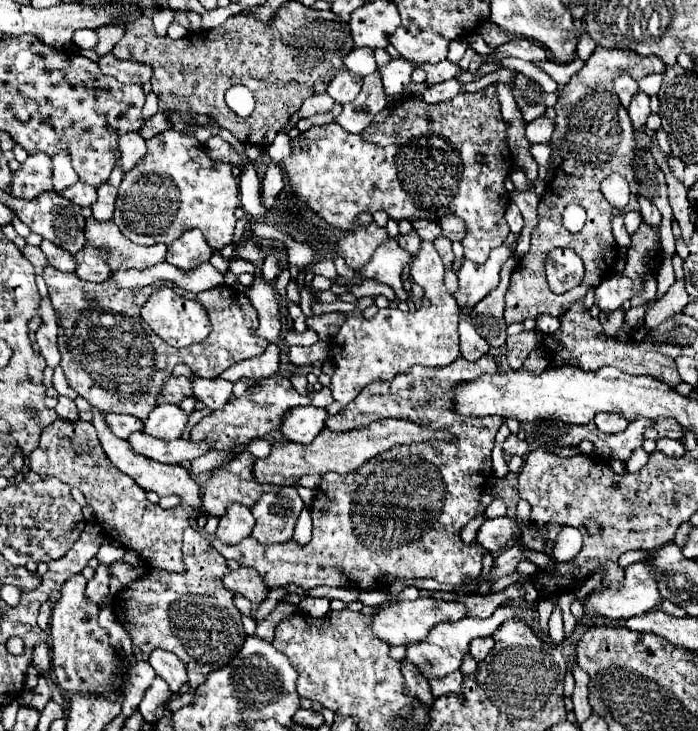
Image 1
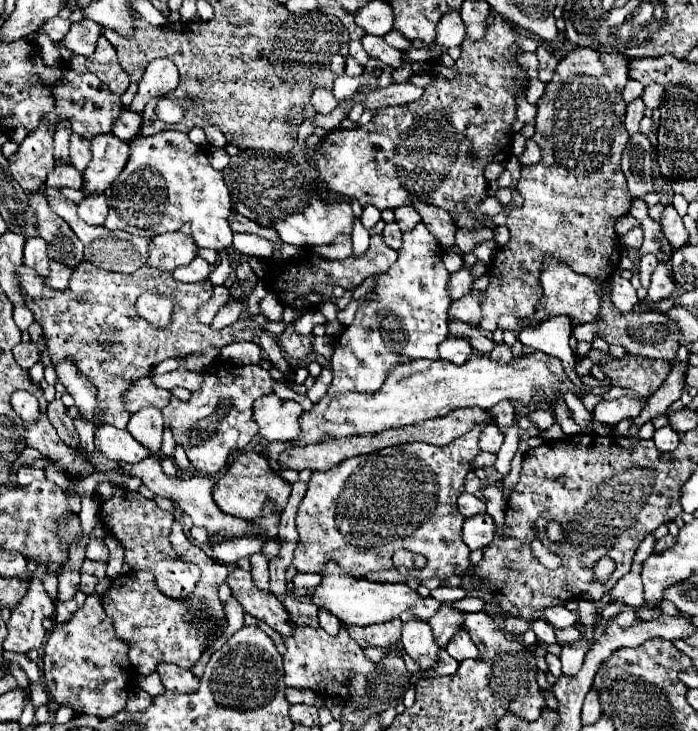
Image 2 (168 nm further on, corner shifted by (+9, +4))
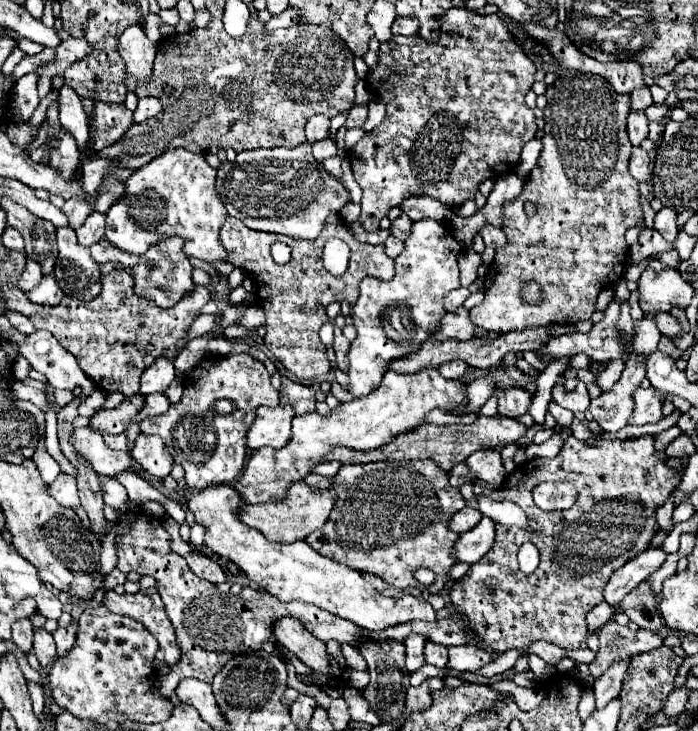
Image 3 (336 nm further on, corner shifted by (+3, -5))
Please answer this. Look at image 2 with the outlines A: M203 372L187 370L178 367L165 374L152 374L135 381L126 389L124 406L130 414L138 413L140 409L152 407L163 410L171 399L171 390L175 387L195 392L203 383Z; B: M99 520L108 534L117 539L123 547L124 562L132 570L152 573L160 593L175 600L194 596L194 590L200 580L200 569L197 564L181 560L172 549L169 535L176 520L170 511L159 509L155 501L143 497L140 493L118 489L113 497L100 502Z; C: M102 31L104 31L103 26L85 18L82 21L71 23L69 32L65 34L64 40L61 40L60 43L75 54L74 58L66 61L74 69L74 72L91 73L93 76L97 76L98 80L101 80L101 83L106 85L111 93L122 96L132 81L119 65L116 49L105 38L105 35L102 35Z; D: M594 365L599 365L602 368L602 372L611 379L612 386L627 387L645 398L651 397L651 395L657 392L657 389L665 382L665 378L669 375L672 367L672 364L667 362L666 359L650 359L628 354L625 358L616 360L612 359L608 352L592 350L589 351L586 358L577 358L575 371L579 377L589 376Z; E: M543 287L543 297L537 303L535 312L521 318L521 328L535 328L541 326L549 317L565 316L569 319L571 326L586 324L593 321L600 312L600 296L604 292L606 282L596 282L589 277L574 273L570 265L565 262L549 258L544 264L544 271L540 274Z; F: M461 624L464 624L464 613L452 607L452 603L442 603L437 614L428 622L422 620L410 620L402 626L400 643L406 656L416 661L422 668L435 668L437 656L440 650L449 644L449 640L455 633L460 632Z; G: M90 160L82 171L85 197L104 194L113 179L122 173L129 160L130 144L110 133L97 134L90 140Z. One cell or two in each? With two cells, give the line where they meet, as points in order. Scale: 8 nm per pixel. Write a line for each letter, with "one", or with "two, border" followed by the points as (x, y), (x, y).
A: two, border (151, 375), (150, 379), (156, 386), (170, 390)
B: one
C: two, border (102, 35), (96, 40), (95, 48), (90, 54), (75, 57)
D: one
E: one
F: two, border (428, 622), (432, 636), (441, 648)
G: one

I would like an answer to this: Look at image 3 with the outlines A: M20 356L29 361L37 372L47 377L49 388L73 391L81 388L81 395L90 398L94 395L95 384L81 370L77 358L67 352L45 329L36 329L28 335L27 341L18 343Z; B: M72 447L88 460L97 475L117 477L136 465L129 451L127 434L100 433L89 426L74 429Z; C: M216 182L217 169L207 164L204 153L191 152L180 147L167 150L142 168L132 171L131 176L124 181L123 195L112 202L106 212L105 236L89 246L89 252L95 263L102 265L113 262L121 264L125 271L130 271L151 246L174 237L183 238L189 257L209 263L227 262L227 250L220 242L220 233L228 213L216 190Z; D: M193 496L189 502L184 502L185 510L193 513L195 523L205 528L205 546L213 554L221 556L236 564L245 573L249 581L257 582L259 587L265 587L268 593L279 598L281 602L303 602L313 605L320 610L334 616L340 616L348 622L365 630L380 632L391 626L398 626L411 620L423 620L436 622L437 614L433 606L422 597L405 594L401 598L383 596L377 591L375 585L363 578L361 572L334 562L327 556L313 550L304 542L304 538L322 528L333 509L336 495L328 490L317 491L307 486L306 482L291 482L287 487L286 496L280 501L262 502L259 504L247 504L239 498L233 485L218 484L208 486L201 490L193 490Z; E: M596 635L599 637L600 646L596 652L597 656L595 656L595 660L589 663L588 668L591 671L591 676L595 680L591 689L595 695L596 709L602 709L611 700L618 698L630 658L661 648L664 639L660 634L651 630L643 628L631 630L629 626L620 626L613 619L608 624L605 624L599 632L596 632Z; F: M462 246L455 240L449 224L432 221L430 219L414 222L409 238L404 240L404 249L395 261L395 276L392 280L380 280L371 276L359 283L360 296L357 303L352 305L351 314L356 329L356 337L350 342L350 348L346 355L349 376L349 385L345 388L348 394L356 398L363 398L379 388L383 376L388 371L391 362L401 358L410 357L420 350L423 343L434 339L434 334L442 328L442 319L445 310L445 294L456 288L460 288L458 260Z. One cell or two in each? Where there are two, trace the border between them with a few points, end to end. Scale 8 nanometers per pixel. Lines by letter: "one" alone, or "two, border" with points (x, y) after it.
A: one
B: two, border (102, 433), (102, 439), (113, 449), (127, 451)
C: two, border (103, 237), (125, 251), (140, 255)
D: two, border (241, 500), (236, 507), (237, 516), (258, 529), (270, 541), (303, 541)
E: two, border (629, 659), (617, 660), (595, 680)
F: one

